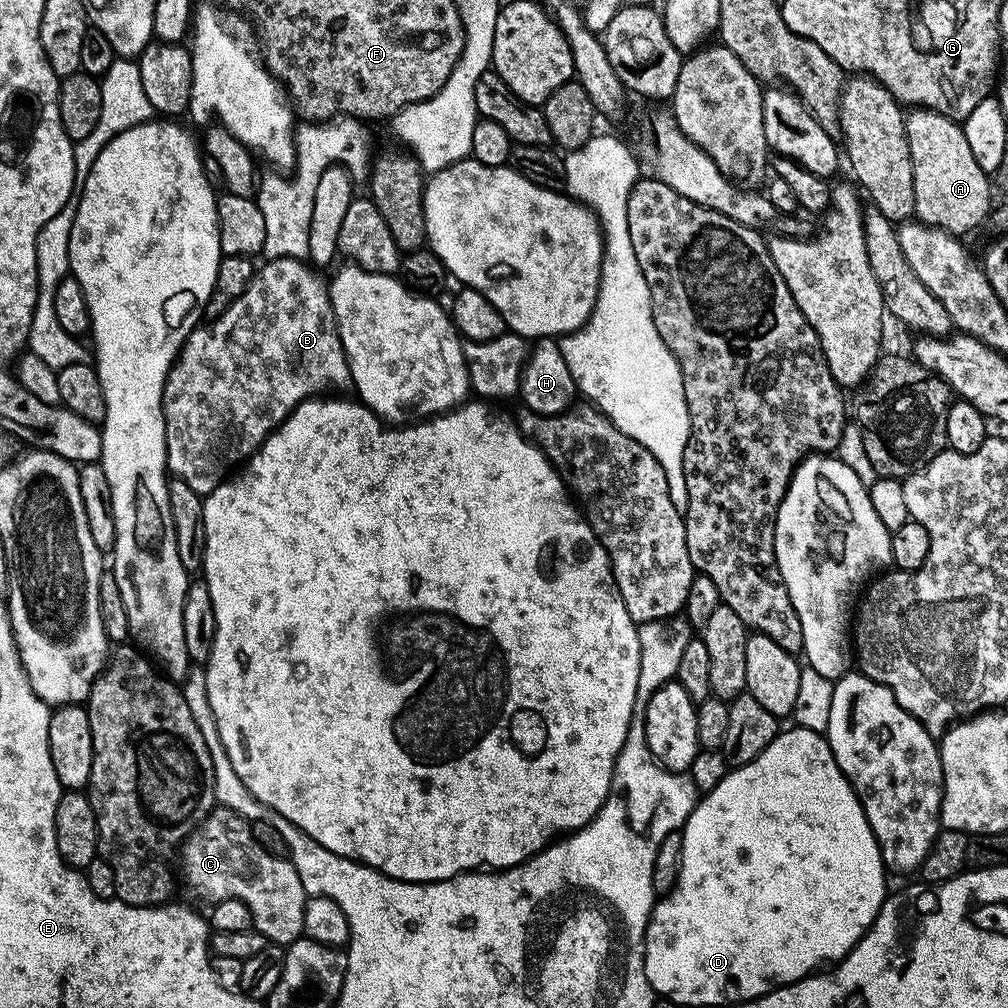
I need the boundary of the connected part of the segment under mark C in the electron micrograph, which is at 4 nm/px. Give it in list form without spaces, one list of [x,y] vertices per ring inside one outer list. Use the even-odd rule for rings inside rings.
[[[217,806],[211,814],[196,827],[182,845],[178,860],[184,863],[184,884],[200,900],[208,900],[209,905],[217,904],[226,898],[238,898],[250,906],[252,923],[269,942],[276,946],[287,946],[304,936],[304,901],[306,893],[298,870],[294,870],[292,861],[275,852],[267,852],[252,833],[252,825],[229,808]]]

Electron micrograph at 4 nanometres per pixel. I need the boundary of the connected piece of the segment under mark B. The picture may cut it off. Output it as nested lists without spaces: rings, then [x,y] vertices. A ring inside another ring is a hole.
[[[282,258],[281,260],[268,260],[265,265],[265,268],[261,267],[253,276],[250,286],[242,294],[242,298],[238,298],[237,302],[232,303],[216,320],[192,330],[184,341],[183,347],[180,348],[180,353],[175,363],[172,364],[171,370],[168,371],[167,380],[163,386],[163,416],[164,429],[166,430],[168,471],[177,479],[186,482],[195,493],[210,490],[218,480],[217,476],[221,473],[222,466],[219,458],[220,451],[217,448],[232,448],[232,442],[250,442],[250,432],[264,434],[270,426],[274,426],[286,414],[288,408],[300,396],[316,391],[317,388],[327,387],[328,383],[336,383],[337,386],[342,386],[352,379],[344,347],[340,341],[340,336],[336,333],[336,319],[334,318],[332,303],[328,297],[327,283],[323,279],[320,281],[314,274],[316,272],[304,260]],[[255,390],[268,390],[269,400],[264,401]]]

